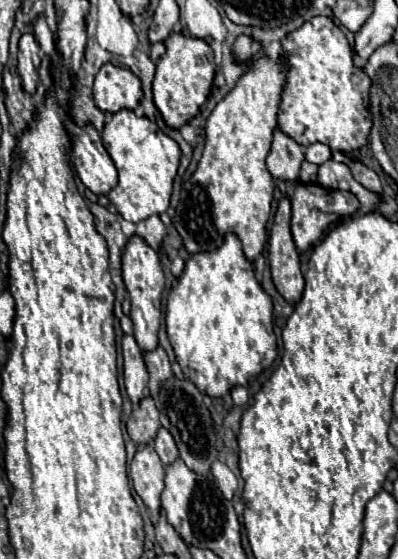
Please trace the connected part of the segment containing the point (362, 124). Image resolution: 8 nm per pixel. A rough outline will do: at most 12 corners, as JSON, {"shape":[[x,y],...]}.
{"shape":[[341,28],[281,40],[280,129],[347,154],[371,130],[371,80]]}

